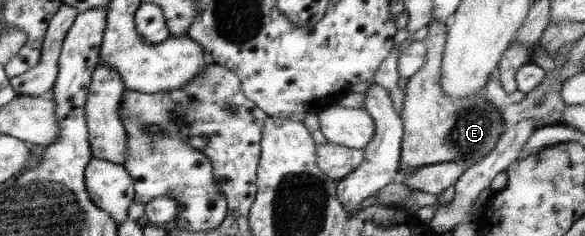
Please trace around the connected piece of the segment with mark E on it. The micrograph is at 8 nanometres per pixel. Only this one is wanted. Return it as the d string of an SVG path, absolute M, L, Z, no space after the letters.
M431 20L427 37L422 41L427 53L423 67L406 84L406 96L400 111L404 134L400 153L399 177L431 164L464 163L471 167L495 149L504 123L500 110L483 93L462 98L448 96L442 88L442 57L445 50L447 26Z

